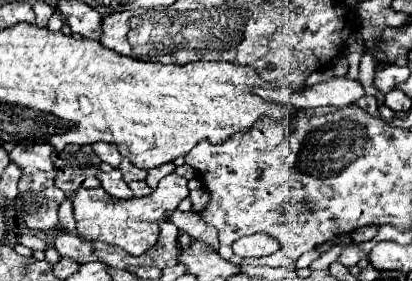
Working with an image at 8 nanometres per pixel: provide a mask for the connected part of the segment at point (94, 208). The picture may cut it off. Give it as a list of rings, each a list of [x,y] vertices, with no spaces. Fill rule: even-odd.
[[[168,174],[166,178],[160,180],[158,188],[144,198],[128,198],[128,200],[118,200],[110,198],[104,188],[94,188],[94,190],[78,190],[74,194],[74,220],[78,234],[86,240],[102,240],[114,246],[124,248],[126,252],[138,256],[144,254],[148,248],[152,248],[158,242],[158,222],[168,220],[170,210],[174,210],[188,194],[186,178],[178,174]]]

